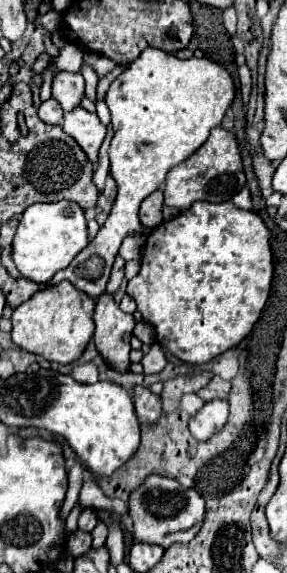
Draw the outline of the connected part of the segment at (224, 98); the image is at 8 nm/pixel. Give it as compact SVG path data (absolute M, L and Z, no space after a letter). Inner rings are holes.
M156 47L144 49L140 57L132 61L126 67L126 71L118 75L116 81L112 81L104 101L112 115L114 137L110 141L108 153L110 173L118 185L118 195L98 235L88 243L88 249L80 251L72 265L64 271L66 275L56 275L52 283L70 279L76 285L76 289L88 293L90 297L98 297L104 293L122 239L132 231L146 231L138 221L140 203L160 187L166 173L174 165L188 159L208 139L212 127L220 125L232 99L234 83L222 65L206 57L192 57L182 61L176 55ZM92 255L102 257L106 261L106 269L102 277L98 277L96 281L80 279L72 269L78 263L90 259Z

